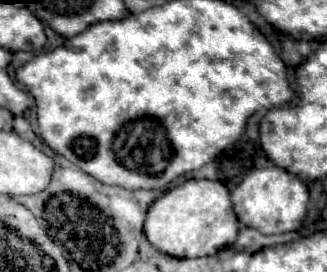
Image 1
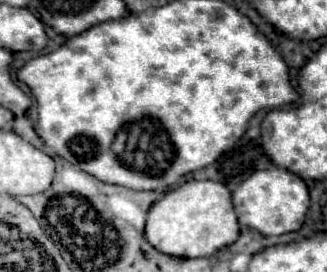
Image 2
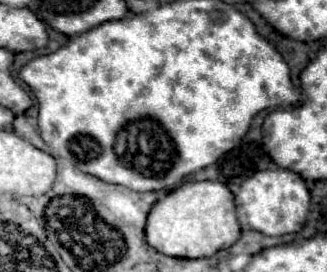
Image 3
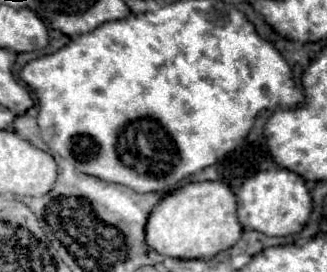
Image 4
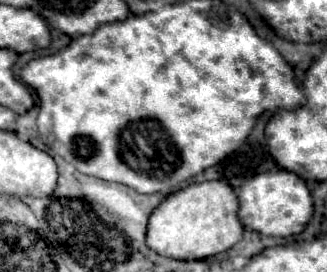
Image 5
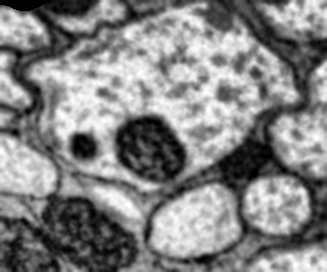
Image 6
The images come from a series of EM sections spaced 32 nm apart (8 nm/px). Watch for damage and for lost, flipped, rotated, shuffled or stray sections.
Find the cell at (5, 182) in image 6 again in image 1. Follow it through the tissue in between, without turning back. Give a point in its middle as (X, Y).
(10, 166)

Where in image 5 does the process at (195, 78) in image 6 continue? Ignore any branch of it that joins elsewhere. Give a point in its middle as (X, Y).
(148, 102)

